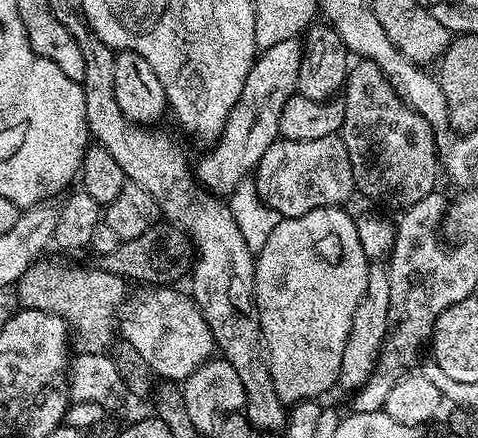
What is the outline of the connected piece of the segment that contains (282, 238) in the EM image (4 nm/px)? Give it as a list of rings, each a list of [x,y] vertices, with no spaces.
[[[326,205],[323,209],[311,209],[300,217],[282,218],[277,223],[277,227],[273,227],[269,239],[265,242],[265,247],[261,247],[255,259],[255,302],[259,308],[267,370],[273,379],[273,387],[277,387],[277,395],[288,407],[294,407],[302,401],[315,401],[321,398],[319,396],[322,393],[336,388],[341,371],[341,355],[345,352],[345,339],[349,339],[349,327],[353,327],[353,313],[357,311],[357,303],[361,303],[365,295],[369,258],[365,255],[365,251],[361,251],[361,239],[357,239],[355,217],[347,214],[345,210],[346,208],[343,207]]]

